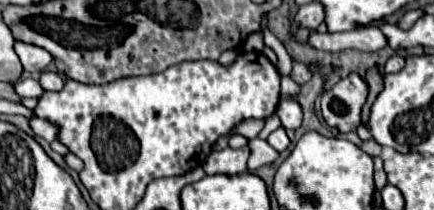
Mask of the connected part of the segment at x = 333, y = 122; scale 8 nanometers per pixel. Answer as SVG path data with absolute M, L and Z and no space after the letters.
M349 73L327 89L321 95L321 113L327 125L339 129L341 133L355 131L357 125L361 125L361 107L367 93L369 87L357 73Z

